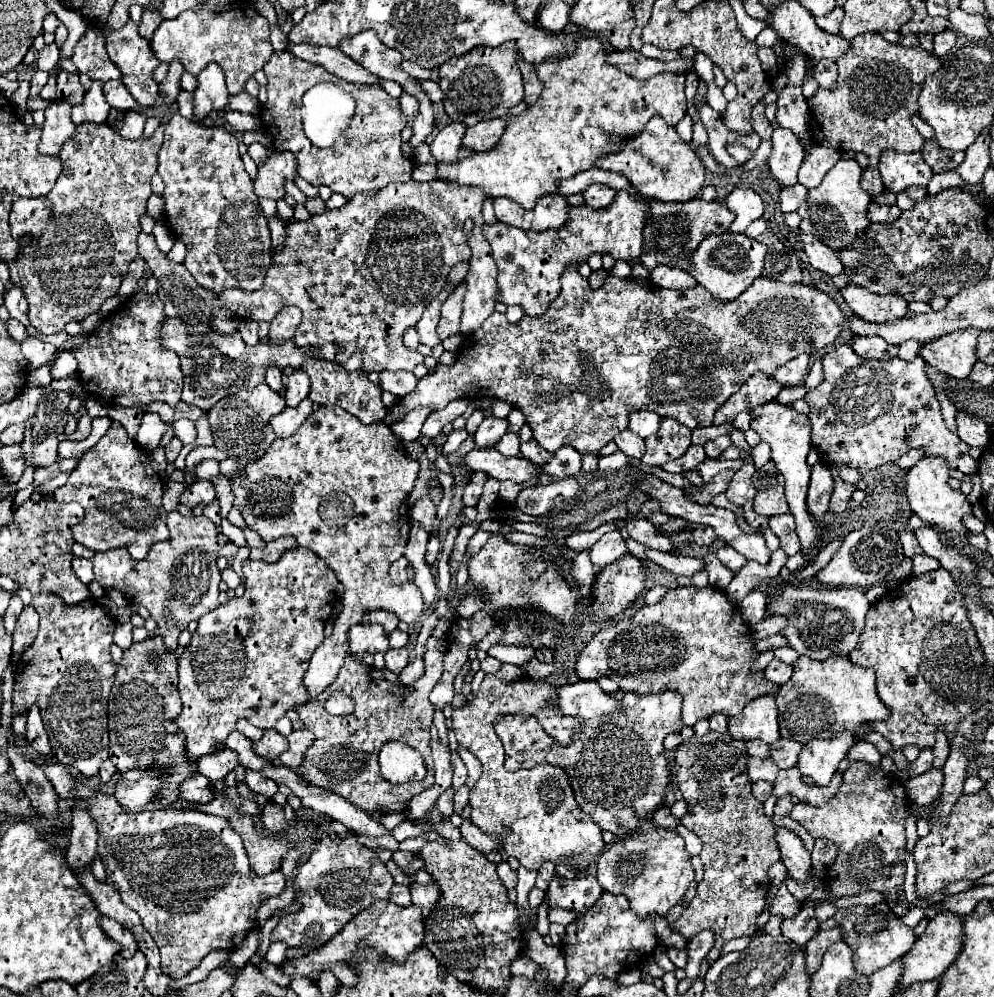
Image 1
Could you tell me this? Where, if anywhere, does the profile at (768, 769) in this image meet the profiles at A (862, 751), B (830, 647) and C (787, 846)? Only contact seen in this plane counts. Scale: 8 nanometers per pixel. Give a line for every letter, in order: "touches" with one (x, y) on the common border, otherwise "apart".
A: apart
B: apart
C: apart

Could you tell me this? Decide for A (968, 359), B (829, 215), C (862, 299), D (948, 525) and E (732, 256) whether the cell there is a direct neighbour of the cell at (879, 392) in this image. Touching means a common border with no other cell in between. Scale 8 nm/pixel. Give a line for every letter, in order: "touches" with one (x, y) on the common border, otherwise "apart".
A: touches (922, 357)
B: apart
C: apart
D: touches (942, 457)
E: apart

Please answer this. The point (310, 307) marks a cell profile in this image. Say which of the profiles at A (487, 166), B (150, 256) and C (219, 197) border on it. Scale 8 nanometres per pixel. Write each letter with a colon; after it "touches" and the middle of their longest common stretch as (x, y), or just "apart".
A: touches (464, 185)
B: touches (227, 308)
C: touches (261, 282)

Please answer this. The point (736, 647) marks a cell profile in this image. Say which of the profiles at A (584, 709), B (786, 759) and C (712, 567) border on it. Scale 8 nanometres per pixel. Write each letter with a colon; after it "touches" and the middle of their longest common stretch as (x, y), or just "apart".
A: touches (588, 679)
B: apart
C: touches (716, 587)

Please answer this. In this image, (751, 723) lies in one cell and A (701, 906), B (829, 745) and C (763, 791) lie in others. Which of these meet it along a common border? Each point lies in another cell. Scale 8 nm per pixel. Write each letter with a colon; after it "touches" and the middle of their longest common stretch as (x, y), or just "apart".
A: touches (736, 737)
B: apart
C: apart

